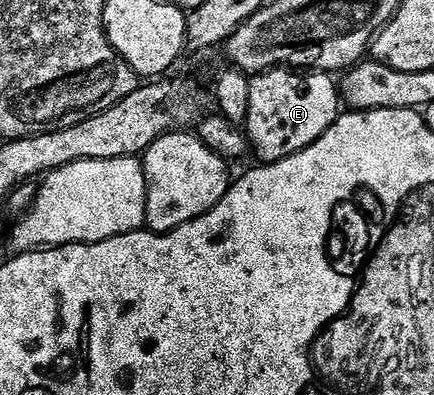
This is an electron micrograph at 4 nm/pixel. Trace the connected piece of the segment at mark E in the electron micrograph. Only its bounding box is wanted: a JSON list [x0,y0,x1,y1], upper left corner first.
[243,67,343,165]

